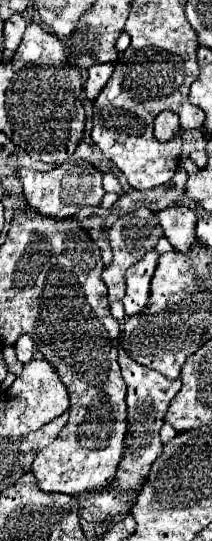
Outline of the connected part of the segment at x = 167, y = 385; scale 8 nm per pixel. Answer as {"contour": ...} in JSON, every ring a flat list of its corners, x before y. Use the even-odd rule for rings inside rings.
{"contour":[[120,346,118,348,118,364,122,370,122,378,128,384,128,432,126,432,126,452,122,456,120,468,116,478,104,488,104,492,90,494,86,500,82,500,82,518,88,522,104,522,112,520,120,514,128,514,132,504,136,502,136,496,146,482,146,476,150,472,152,462,162,454,162,442,160,442,160,426,164,424,162,418,168,410,170,400,180,392,182,382,180,380,170,380,164,378,156,370,148,370,146,366,140,366,132,358,128,358,126,350]]}

